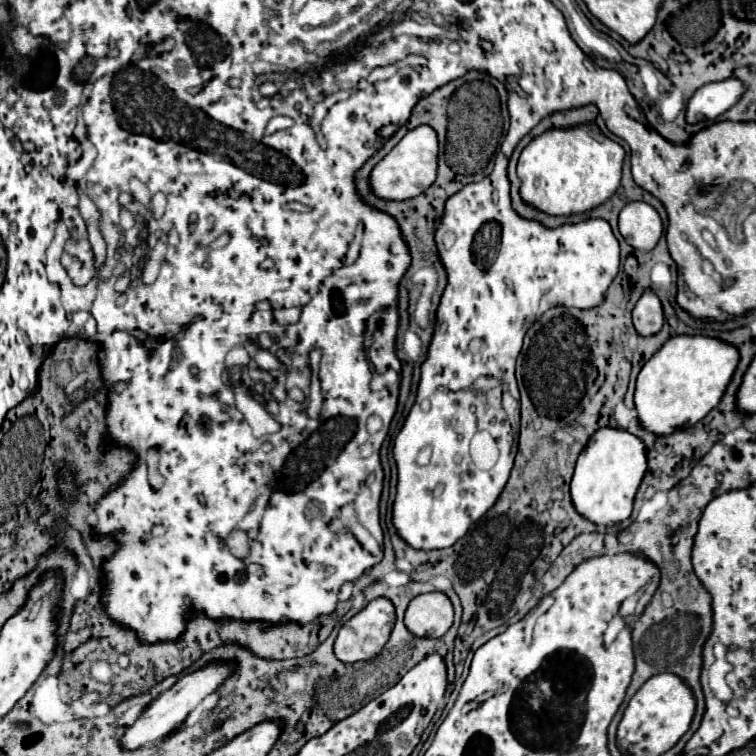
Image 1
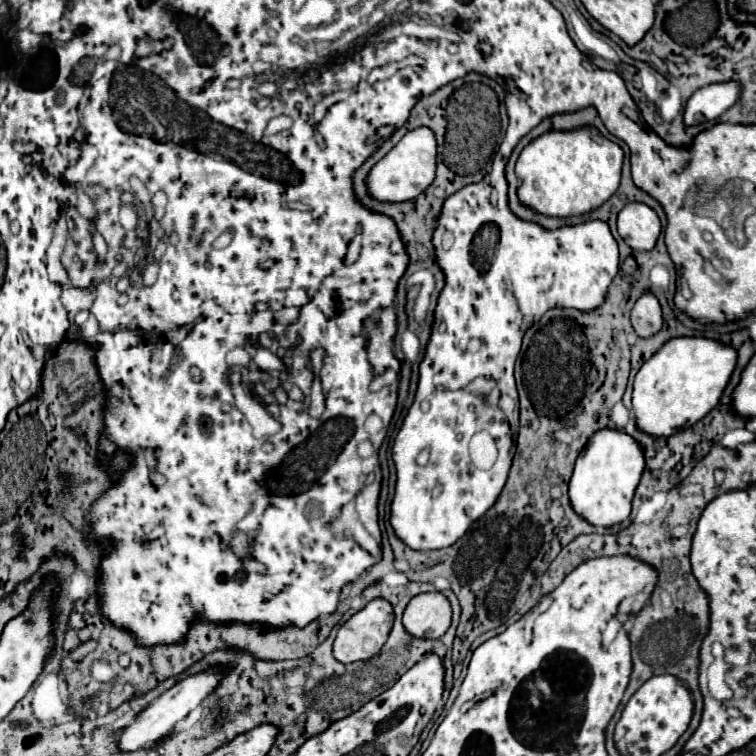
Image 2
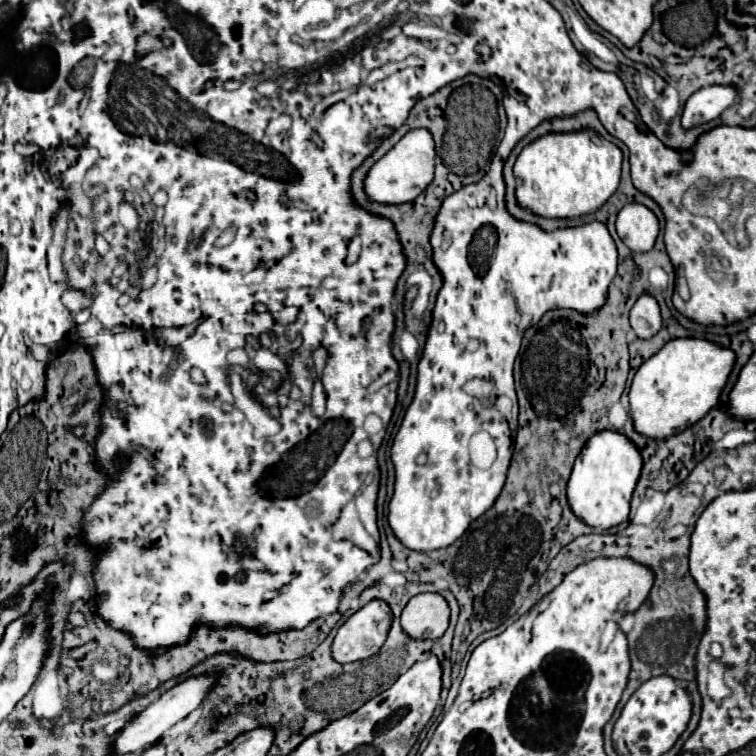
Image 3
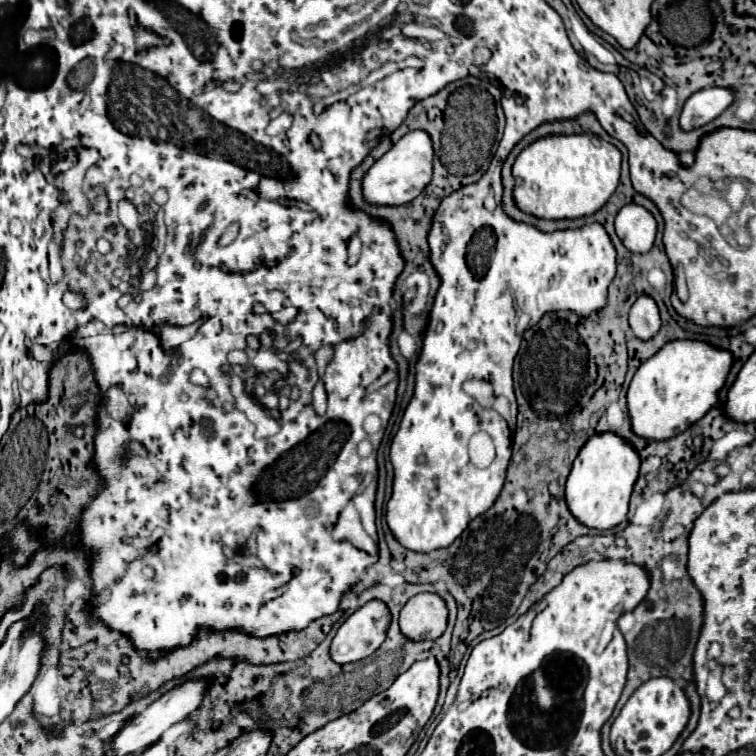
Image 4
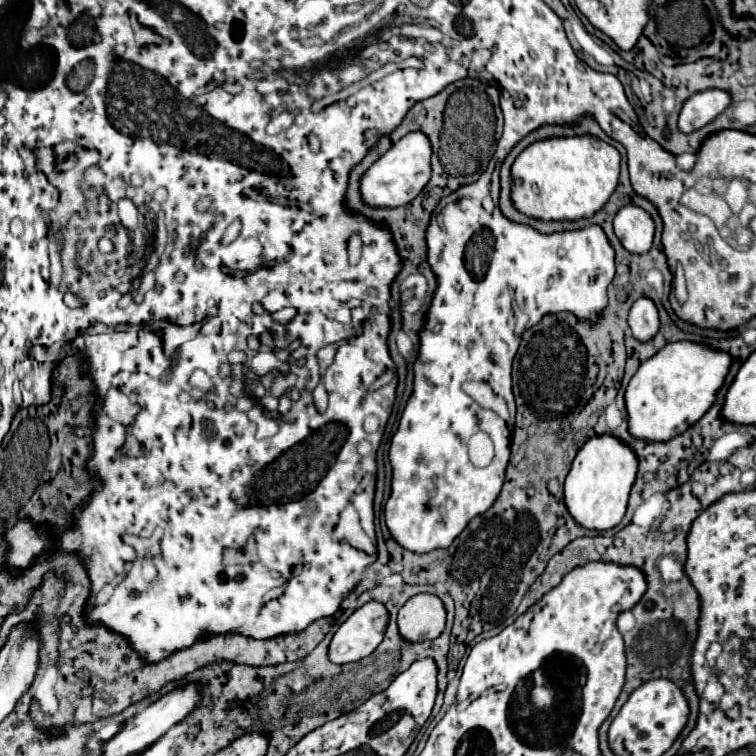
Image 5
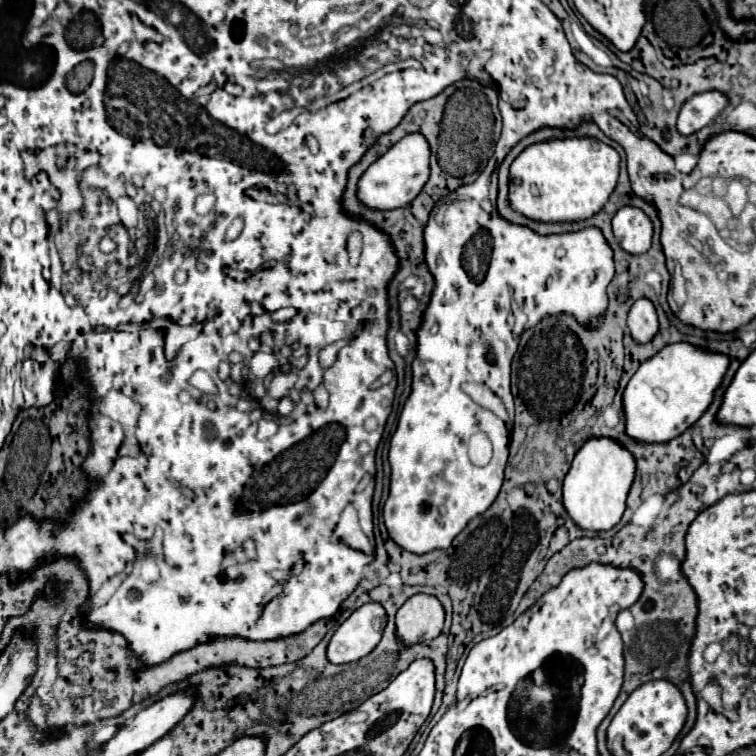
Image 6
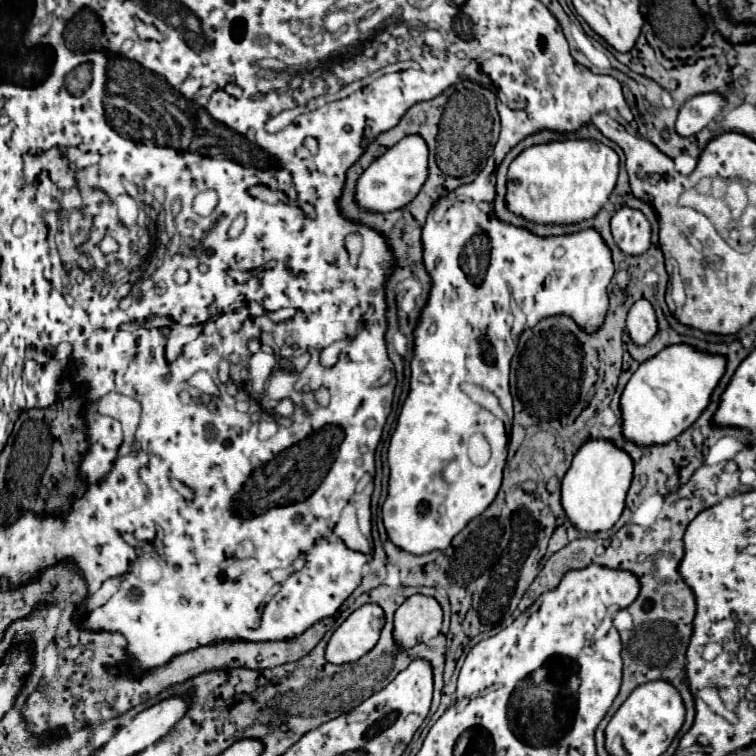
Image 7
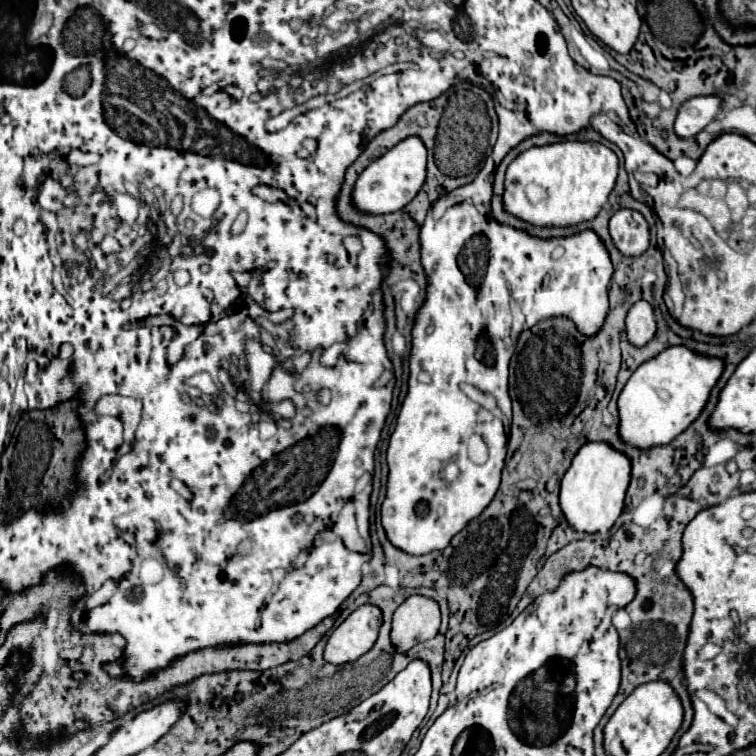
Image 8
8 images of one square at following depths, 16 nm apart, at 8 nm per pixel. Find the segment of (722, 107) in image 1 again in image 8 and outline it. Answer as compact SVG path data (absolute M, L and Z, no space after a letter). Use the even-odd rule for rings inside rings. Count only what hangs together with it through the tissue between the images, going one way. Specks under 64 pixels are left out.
M694 96L686 100L680 110L674 124L674 130L680 138L692 138L702 128L706 128L722 110L720 96Z

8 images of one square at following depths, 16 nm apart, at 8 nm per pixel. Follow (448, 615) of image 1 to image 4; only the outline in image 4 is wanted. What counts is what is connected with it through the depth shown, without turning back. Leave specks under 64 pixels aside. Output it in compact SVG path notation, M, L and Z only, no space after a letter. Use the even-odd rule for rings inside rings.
M416 594L400 612L400 628L410 640L436 640L448 626L448 606L438 594Z

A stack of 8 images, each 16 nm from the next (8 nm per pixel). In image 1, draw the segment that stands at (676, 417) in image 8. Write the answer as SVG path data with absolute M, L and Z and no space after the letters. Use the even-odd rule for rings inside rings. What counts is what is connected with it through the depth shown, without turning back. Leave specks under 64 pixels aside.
M672 336L642 368L636 380L634 404L642 424L668 434L700 422L722 400L740 362L740 350L720 338L708 336Z

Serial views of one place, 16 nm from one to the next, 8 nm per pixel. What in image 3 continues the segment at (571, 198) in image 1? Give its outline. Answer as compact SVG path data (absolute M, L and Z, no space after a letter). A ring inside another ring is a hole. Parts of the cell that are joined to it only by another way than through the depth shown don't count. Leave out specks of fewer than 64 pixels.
M590 130L578 132L548 132L530 142L514 164L514 174L520 180L516 198L520 206L546 218L572 218L598 210L620 184L622 150L614 142L596 144L590 140Z

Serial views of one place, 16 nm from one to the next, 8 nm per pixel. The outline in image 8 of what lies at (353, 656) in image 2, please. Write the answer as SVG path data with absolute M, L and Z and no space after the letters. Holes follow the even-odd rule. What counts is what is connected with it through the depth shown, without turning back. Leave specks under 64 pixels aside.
M364 604L356 608L330 636L326 648L324 648L324 658L330 664L346 664L354 662L372 644L376 644L376 636L382 624L382 612L374 604Z

